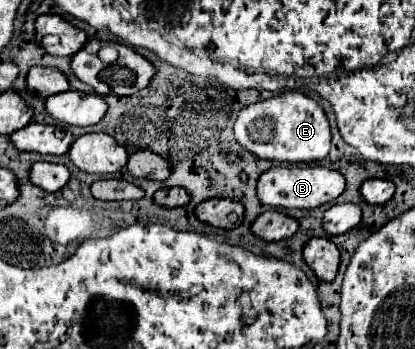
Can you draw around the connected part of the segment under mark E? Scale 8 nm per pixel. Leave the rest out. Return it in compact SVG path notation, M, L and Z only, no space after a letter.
M298 91L274 95L270 99L246 105L238 113L234 135L236 141L252 155L286 165L322 161L330 151L330 123L322 107Z

